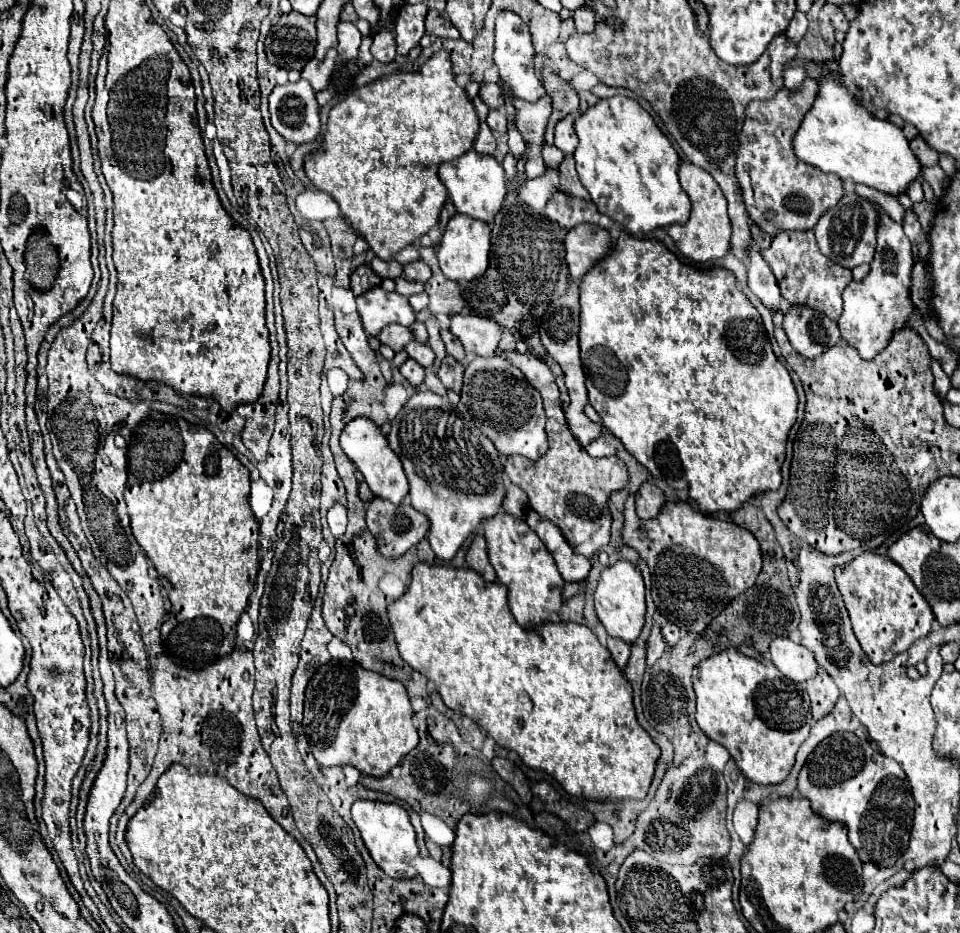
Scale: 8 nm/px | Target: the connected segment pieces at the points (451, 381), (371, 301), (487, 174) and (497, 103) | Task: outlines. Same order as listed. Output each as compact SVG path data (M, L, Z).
M450 355L442 361L442 365L438 369L438 377L444 383L444 387L446 389L452 389L454 393L460 393L460 389L462 389L462 373L464 373L462 363L458 363Z
M372 287L358 297L358 313L362 317L364 331L372 337L390 323L408 327L414 321L414 311L410 309L408 299L396 291L388 293L382 287Z
M470 149L468 153L448 161L448 163L442 163L438 175L440 175L442 183L446 185L448 195L456 205L456 211L460 211L472 219L486 221L486 223L494 221L494 215L500 211L502 201L508 191L504 169L494 159L494 155L480 155L474 149Z
M482 83L480 97L490 109L502 109L504 107L504 93L502 93L500 85L496 85L496 83Z

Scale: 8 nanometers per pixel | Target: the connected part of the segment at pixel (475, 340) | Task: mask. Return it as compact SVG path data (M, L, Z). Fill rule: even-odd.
M454 315L450 331L464 343L466 353L482 357L492 357L502 337L502 327L480 315Z

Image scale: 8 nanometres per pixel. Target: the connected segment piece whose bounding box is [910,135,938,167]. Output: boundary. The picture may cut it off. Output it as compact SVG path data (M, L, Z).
M920 135L910 141L910 147L912 147L912 151L916 153L916 157L920 159L920 163L924 167L930 167L930 165L936 165L938 163L938 153Z

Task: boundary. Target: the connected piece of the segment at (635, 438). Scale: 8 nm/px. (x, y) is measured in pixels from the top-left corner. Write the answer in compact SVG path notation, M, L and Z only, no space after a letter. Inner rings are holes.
M622 235L614 251L584 275L580 283L580 305L582 305L580 357L582 357L584 375L586 375L586 389L588 389L590 405L600 415L602 427L606 427L612 435L616 435L624 443L628 453L632 453L636 461L650 471L652 477L666 481L672 489L688 491L690 501L694 501L702 513L714 515L714 517L720 513L734 513L754 495L776 491L782 485L780 469L786 459L788 433L796 421L798 393L790 379L788 369L776 359L772 351L760 313L748 301L748 297L738 289L736 277L728 269L718 267L716 277L714 277L712 271L700 271L690 265L684 265L660 241Z

